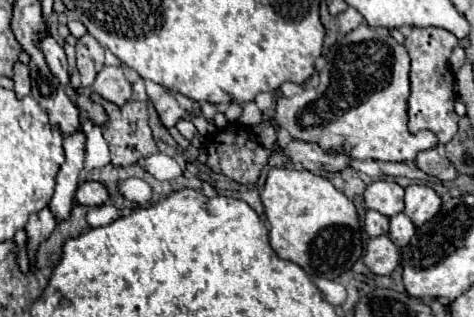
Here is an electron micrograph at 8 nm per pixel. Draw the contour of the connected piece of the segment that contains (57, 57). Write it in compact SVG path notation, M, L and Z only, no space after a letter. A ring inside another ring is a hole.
M48 34L42 40L38 40L36 46L42 50L50 72L60 80L60 84L64 84L66 92L72 96L74 90L70 88L70 78L68 78L68 70L66 70L66 54L64 54L64 48L52 36L48 36Z

